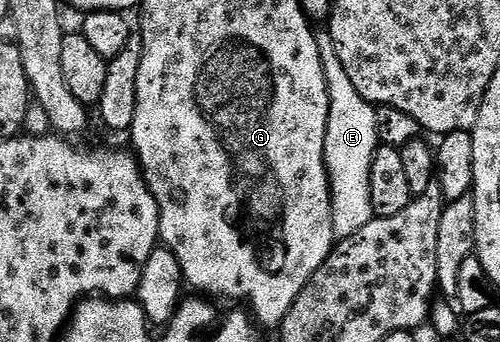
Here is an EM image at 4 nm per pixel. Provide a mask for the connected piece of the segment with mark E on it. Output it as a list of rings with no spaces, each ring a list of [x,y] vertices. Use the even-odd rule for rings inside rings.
[[[319,27],[314,33],[329,92],[325,169],[329,173],[329,198],[333,201],[333,235],[340,239],[355,235],[355,231],[367,227],[367,223],[375,219],[371,199],[371,163],[379,144],[375,125],[377,110],[370,101],[363,99],[363,95],[359,95],[359,91],[355,91],[355,83],[351,83],[347,71],[343,71],[343,63],[339,63],[335,55],[335,43],[329,29]]]

